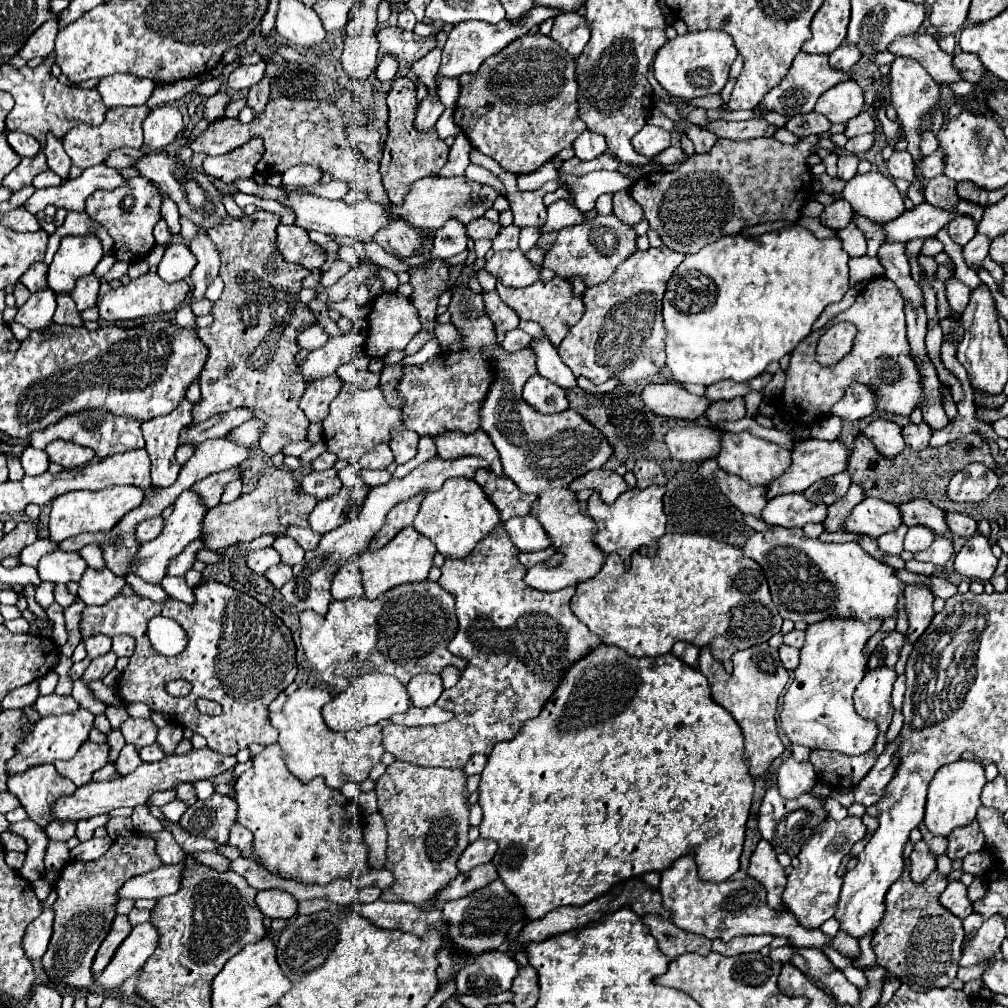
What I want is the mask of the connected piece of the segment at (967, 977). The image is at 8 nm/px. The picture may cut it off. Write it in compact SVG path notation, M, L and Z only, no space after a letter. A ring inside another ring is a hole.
M983 960L981 964L977 964L977 966L969 966L969 968L959 968L957 972L957 978L961 980L961 982L971 982L971 980L977 980L977 978L981 978L981 974L985 972L985 968L989 966L989 960Z

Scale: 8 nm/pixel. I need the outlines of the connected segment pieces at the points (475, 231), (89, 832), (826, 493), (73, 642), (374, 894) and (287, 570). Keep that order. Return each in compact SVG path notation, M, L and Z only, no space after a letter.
M485 216L473 220L467 224L467 232L469 232L469 238L473 240L481 240L481 238L487 238L487 240L495 240L495 236L499 234L501 230L501 224L499 222L491 222L487 220Z
M103 814L103 816L95 816L95 818L89 818L89 820L83 820L81 824L77 824L77 838L81 840L81 842L87 842L87 840L91 840L93 838L93 832L95 832L95 828L99 828L99 826L105 826L107 824L107 816Z
M843 472L837 476L829 476L825 480L817 480L803 494L813 504L827 504L829 506L845 496L845 492L849 490L849 484L851 484L849 472Z
M77 598L71 606L67 606L65 610L63 610L63 614L65 614L65 628L67 628L67 632L69 632L69 640L67 640L67 644L61 648L61 654L65 654L65 656L73 656L73 650L75 650L75 646L79 644L79 620L81 620L81 610L85 608L85 604Z
M371 886L371 888L363 888L363 890L357 892L357 900L361 900L363 904L367 904L367 902L375 902L379 896L381 896L381 890L375 888L375 886Z
M275 564L275 566L271 566L267 572L265 572L265 576L273 582L273 584L277 584L277 588L281 588L287 580L291 580L293 578L293 570L291 570L291 566L289 564Z

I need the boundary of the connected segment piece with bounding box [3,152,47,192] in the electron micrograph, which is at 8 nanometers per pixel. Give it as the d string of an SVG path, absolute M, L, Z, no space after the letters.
M39 152L35 158L23 158L19 162L19 166L11 174L5 176L3 186L9 188L11 192L17 192L17 190L29 186L33 182L33 178L43 170L47 170L47 162L45 162L43 152Z

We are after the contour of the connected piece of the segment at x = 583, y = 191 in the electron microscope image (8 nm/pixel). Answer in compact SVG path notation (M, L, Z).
M591 172L585 176L565 176L561 174L561 180L569 186L569 192L575 196L575 206L583 212L593 210L597 196L609 192L621 192L621 190L629 190L633 180L629 176L623 176L621 172Z

